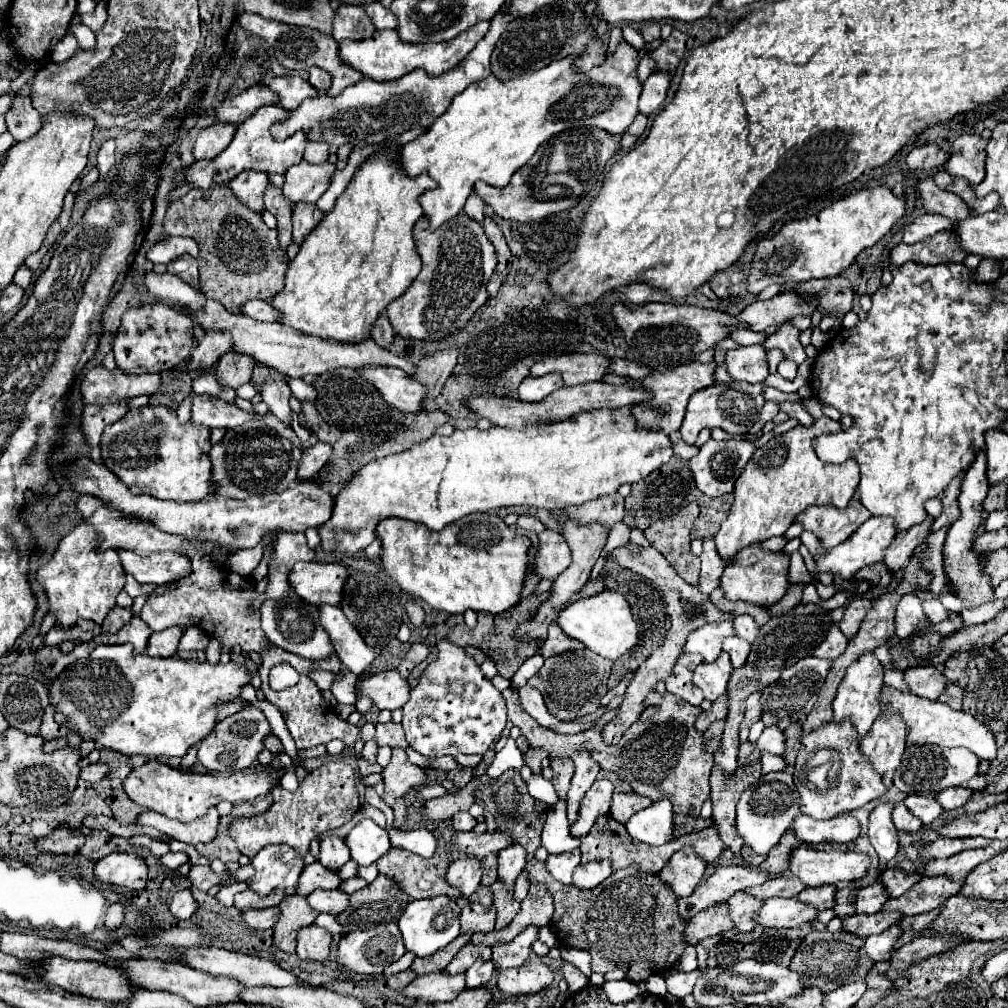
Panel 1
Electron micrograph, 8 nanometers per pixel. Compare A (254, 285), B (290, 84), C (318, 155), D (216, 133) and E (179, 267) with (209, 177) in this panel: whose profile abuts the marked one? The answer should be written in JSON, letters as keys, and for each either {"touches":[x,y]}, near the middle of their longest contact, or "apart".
{"A":{"touches":[204,191]},"B":{"touches":[283,107]},"C":{"touches":[304,149]},"D":{"touches":[222,150]},"E":"apart"}

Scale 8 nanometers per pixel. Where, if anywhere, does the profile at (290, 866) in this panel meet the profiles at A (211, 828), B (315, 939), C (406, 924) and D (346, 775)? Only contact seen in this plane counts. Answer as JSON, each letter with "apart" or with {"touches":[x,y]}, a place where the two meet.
{"A":"apart","B":"apart","C":"apart","D":{"touches":[279,843]}}

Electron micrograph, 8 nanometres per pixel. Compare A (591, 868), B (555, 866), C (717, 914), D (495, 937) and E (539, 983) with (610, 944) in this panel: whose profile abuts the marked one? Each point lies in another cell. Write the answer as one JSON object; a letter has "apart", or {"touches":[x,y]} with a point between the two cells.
{"A":{"touches":[594,886]},"B":{"touches":[553,877]},"C":{"touches":[684,932]},"D":{"touches":[550,895]},"E":"apart"}

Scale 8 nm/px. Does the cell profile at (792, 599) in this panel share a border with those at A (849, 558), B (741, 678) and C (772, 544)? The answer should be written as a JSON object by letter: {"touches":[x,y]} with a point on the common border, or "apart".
{"A":"apart","B":{"touches":[787,611]},"C":"apart"}

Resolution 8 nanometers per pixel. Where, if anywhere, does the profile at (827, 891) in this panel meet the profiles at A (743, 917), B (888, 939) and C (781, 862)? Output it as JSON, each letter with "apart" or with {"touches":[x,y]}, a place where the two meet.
{"A":"apart","B":"apart","C":"apart"}

